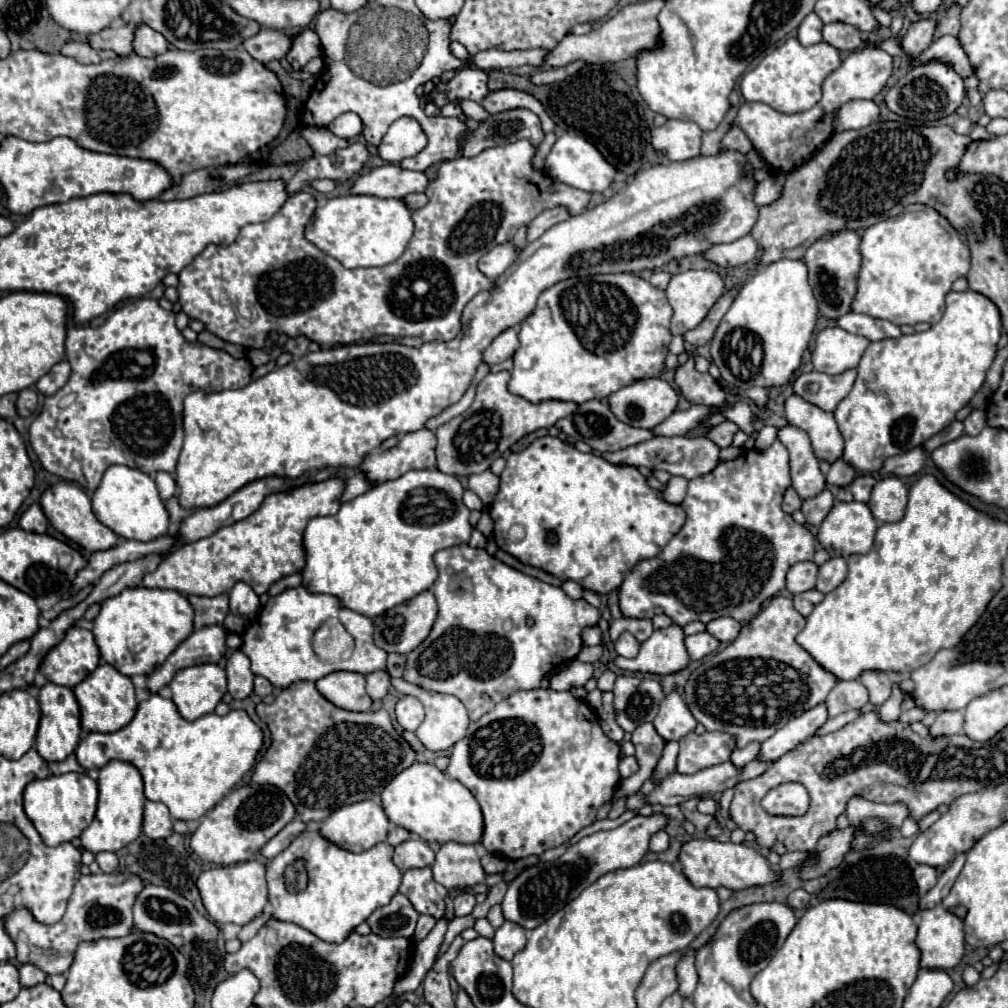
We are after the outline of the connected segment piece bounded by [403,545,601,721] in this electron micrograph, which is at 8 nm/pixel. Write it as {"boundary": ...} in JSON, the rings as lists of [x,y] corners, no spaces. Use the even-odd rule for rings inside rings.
{"boundary":[[[469,545],[441,549],[435,553],[435,565],[439,569],[439,577],[433,583],[431,591],[437,597],[439,615],[429,637],[407,655],[403,679],[423,689],[459,697],[461,703],[467,707],[471,721],[481,719],[499,701],[515,691],[539,689],[541,679],[553,667],[577,657],[583,645],[581,631],[585,627],[597,625],[597,621],[601,619],[599,611],[591,607],[585,599],[575,601],[567,597],[561,587],[553,587],[527,577],[521,571],[495,559],[485,549],[473,549]],[[527,617],[535,621],[531,627],[527,627],[525,623]]]}

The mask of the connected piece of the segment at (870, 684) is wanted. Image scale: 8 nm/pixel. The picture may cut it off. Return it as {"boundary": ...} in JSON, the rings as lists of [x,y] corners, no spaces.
{"boundary":[[[867,671],[861,675],[859,679],[867,691],[869,691],[869,701],[875,705],[875,707],[881,707],[889,695],[891,695],[891,677],[889,673],[879,673],[879,671]]]}

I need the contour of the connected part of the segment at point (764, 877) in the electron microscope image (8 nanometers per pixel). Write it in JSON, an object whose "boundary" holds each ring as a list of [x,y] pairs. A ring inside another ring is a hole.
{"boundary":[[[695,839],[681,847],[679,863],[683,865],[683,873],[695,887],[717,889],[721,885],[733,891],[743,891],[749,887],[763,887],[779,881],[779,873],[771,869],[769,861],[759,851],[755,851],[745,843],[735,845],[731,841],[721,843],[717,839]]]}

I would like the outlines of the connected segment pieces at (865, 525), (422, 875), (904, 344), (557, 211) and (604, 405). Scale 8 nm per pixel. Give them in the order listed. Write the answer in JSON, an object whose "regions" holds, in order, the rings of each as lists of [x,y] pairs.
{"regions":[[[[835,503],[821,523],[817,539],[825,551],[847,559],[855,553],[867,553],[873,545],[875,531],[877,521],[865,503]]],[[[431,867],[405,871],[399,891],[411,901],[417,913],[443,919],[447,889],[433,879]]],[[[951,291],[945,297],[945,303],[947,309],[941,321],[931,325],[929,331],[901,335],[899,339],[875,341],[863,353],[851,393],[833,411],[845,441],[841,459],[857,473],[879,473],[885,459],[907,453],[913,447],[923,445],[935,433],[947,429],[957,411],[965,407],[983,385],[987,369],[991,367],[997,353],[997,341],[1001,337],[999,311],[985,295],[975,291]]],[[[553,207],[543,211],[541,215],[537,215],[531,223],[529,223],[529,231],[527,231],[527,241],[535,241],[537,237],[541,237],[547,229],[551,229],[553,225],[567,221],[571,217],[571,213],[565,207]]],[[[587,401],[587,403],[581,403],[573,415],[557,421],[555,425],[565,435],[571,435],[577,441],[587,443],[591,449],[597,449],[597,451],[619,451],[619,449],[625,449],[625,447],[649,441],[655,435],[651,429],[637,429],[637,427],[625,425],[623,421],[617,421],[617,417],[613,417],[613,411],[609,409],[607,401]]]]}

